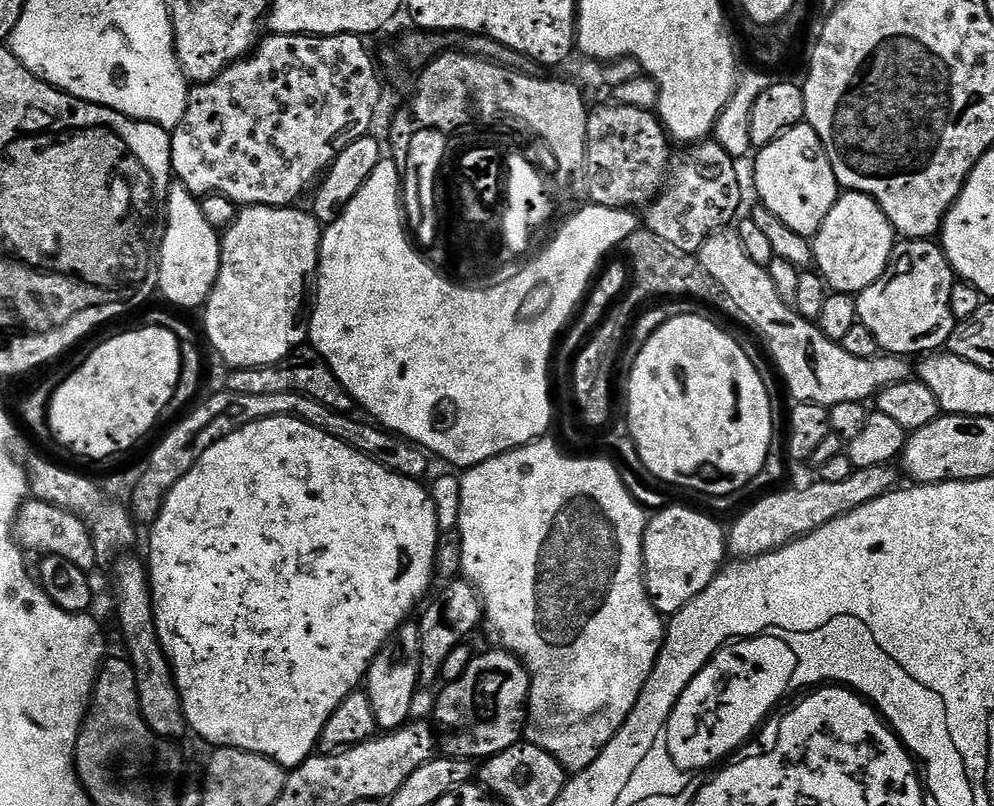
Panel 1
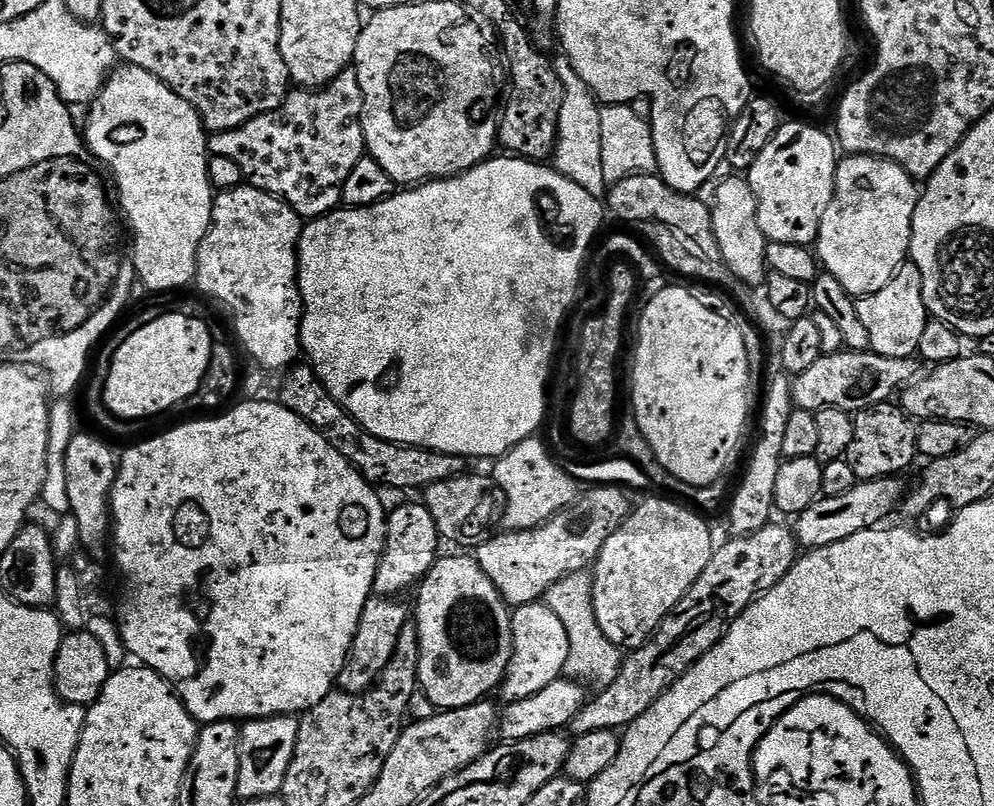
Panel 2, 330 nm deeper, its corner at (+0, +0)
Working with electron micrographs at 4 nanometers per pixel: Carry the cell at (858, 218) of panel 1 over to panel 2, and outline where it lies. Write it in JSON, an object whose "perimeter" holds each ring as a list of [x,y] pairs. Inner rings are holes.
{"perimeter":[[[848,154],[837,163],[836,189],[830,206],[826,206],[826,214],[822,214],[820,235],[814,241],[814,251],[823,271],[838,278],[838,282],[849,296],[859,298],[882,290],[882,286],[886,286],[895,278],[901,264],[909,259],[908,247],[917,199],[917,181],[893,160],[884,160],[880,156]]]}

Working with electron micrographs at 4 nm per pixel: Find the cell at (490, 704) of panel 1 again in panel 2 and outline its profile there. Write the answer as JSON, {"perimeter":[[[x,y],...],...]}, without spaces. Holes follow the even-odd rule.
{"perimeter":[[[537,602],[515,609],[512,612],[512,633],[514,650],[502,685],[503,699],[508,702],[530,698],[530,694],[546,690],[550,682],[565,675],[570,658],[570,638],[566,638],[566,626],[562,626],[558,614],[554,614],[548,604]]]}

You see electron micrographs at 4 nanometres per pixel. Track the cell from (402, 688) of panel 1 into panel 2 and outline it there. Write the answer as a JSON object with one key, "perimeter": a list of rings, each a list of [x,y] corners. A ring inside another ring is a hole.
{"perimeter":[[[409,502],[398,506],[398,510],[387,513],[388,533],[384,543],[384,553],[380,555],[378,570],[374,574],[373,593],[378,596],[399,597],[399,592],[408,592],[417,587],[436,565],[441,555],[442,541],[434,517],[423,502]]]}

